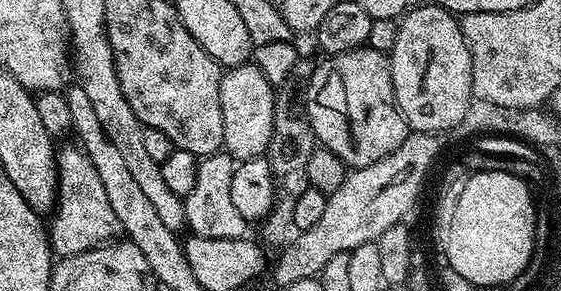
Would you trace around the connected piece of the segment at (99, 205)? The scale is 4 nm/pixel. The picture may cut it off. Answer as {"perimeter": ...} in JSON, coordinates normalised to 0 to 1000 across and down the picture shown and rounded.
{"perimeter":[[[109,498],[100,536],[107,636],[103,691],[91,739],[94,749],[93,777],[89,763],[89,842],[107,880],[166,859],[169,845],[184,845],[209,814],[210,753],[191,684],[180,608],[144,505],[130,498],[114,505]]]}

